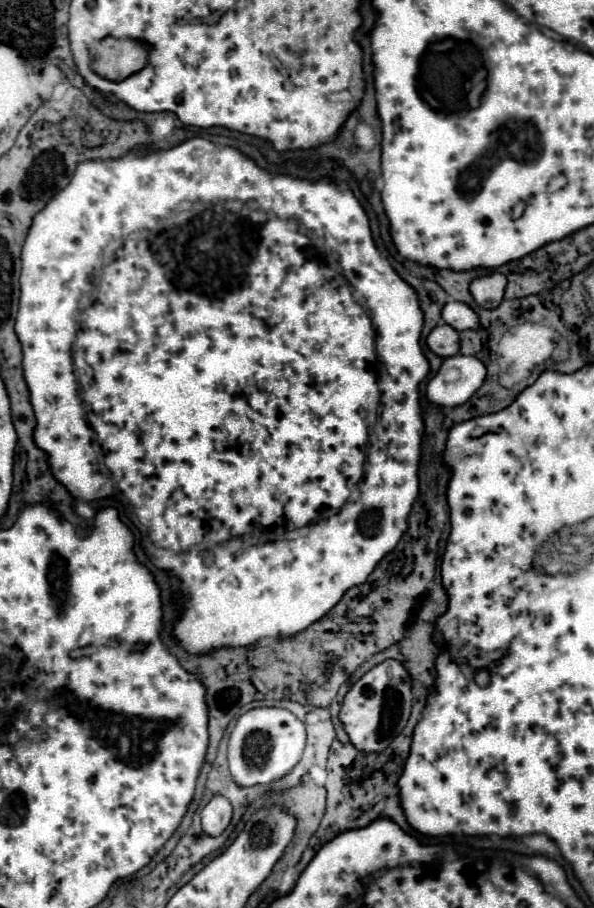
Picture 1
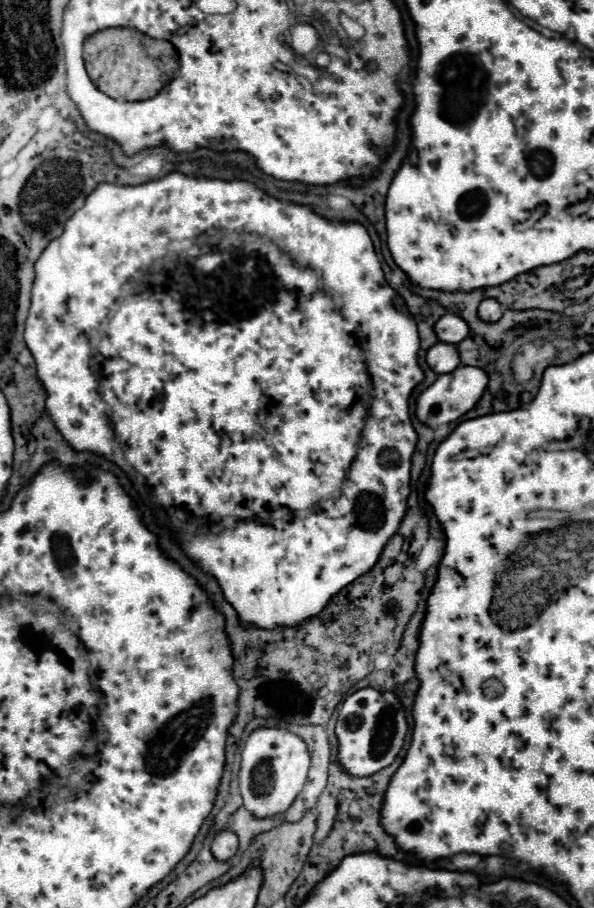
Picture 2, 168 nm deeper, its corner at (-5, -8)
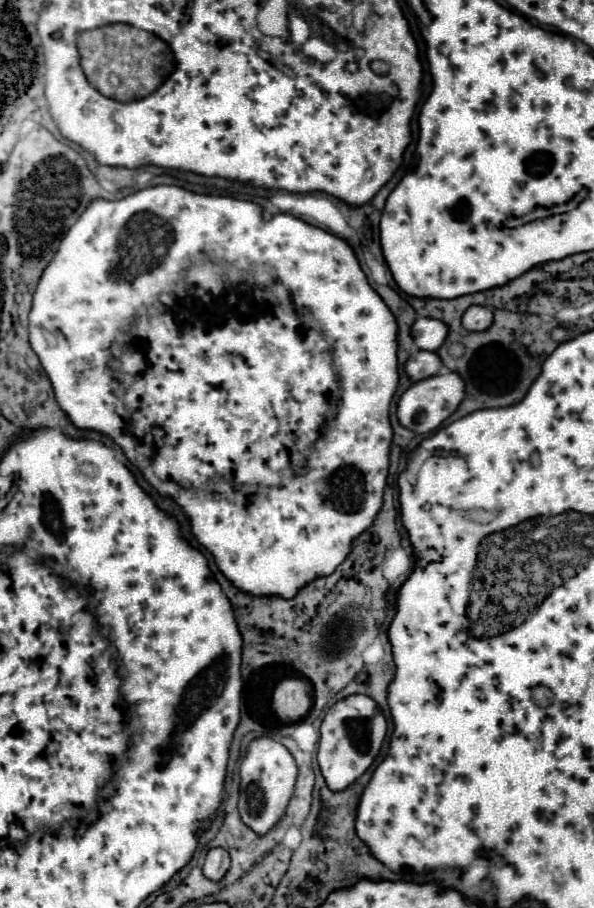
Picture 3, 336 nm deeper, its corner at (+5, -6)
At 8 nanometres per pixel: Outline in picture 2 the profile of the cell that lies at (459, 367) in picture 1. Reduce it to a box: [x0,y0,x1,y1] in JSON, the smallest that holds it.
[416,365,488,429]

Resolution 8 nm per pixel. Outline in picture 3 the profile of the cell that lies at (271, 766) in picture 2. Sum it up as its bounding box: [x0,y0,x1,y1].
[238,737,296,835]

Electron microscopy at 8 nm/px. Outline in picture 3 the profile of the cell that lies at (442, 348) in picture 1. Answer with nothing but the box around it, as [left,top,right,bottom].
[406,351,442,381]

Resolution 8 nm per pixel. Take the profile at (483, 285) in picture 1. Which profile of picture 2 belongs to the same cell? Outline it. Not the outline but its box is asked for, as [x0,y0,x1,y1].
[478,299,502,323]

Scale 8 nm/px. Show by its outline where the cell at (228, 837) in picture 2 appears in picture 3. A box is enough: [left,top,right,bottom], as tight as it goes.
[204,847,230,881]

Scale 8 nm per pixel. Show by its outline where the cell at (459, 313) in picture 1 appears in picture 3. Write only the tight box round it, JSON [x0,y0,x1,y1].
[412,317,448,351]

